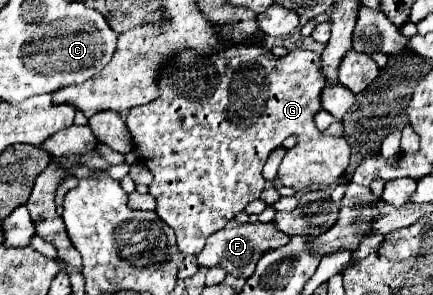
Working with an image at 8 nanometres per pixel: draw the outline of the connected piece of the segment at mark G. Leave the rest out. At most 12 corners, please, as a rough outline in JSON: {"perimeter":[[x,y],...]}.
{"perimeter":[[183,52],[129,110],[181,254],[281,182],[333,184],[321,56]]}

